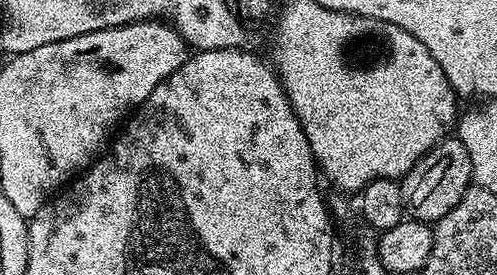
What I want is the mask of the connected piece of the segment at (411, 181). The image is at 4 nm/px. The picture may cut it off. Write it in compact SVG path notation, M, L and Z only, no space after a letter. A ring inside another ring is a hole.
M457 136L442 138L413 168L401 179L403 188L403 209L416 222L434 224L440 222L465 196L465 192L473 185L469 152L465 152L465 144Z

